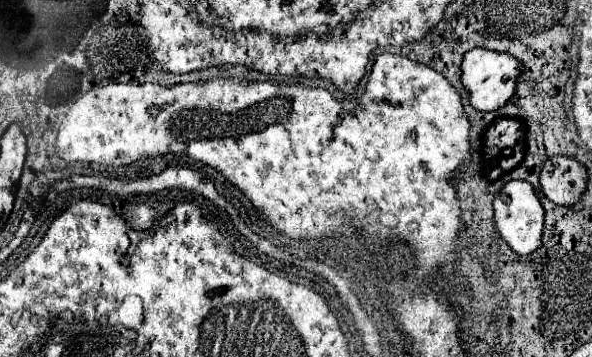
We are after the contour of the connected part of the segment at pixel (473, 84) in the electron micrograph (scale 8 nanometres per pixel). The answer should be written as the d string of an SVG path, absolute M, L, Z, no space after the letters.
M472 49L464 55L464 61L460 65L462 69L462 85L470 95L470 105L476 111L496 111L500 109L514 93L514 85L516 85L516 77L520 73L520 65L518 61L514 61L514 57L498 53L498 51L488 51L488 49Z

